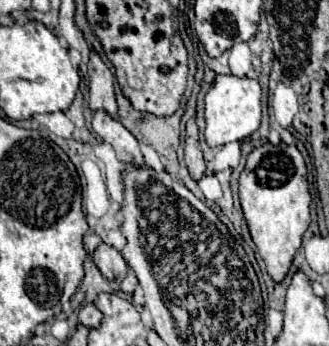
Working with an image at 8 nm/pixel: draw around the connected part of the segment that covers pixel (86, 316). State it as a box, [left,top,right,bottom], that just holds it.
[79,304,103,328]

